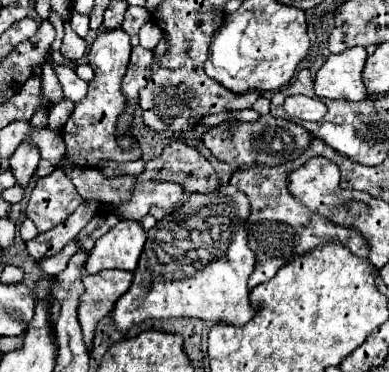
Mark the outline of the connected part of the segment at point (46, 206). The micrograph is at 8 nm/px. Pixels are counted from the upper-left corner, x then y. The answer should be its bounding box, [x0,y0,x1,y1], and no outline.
[26,170,82,232]

